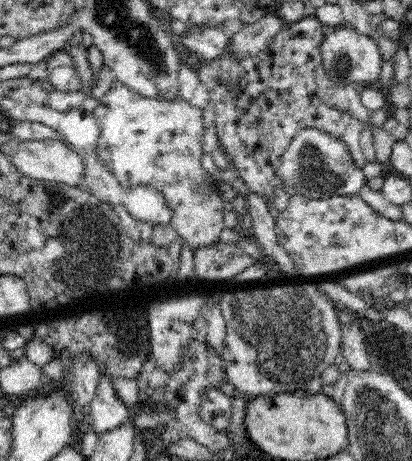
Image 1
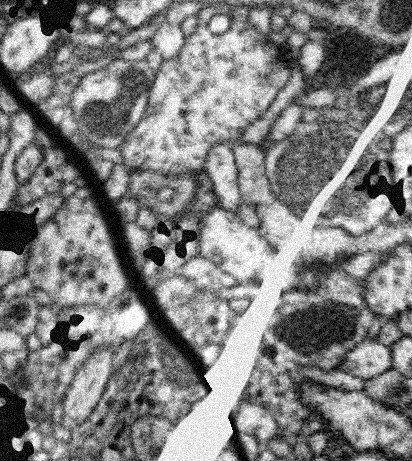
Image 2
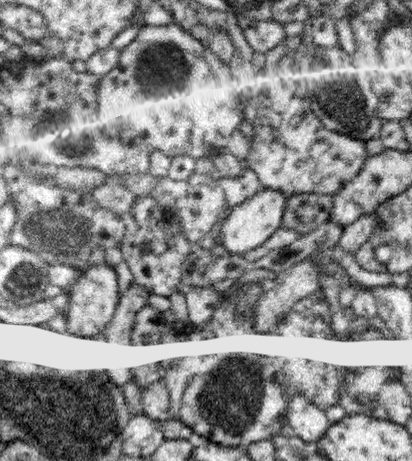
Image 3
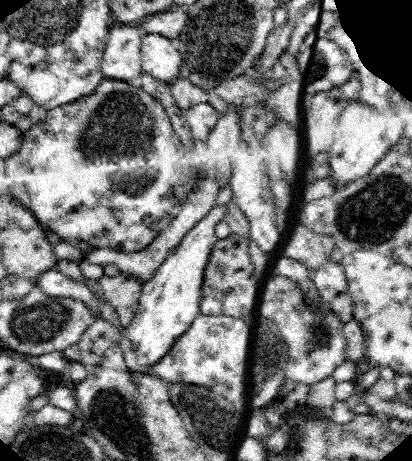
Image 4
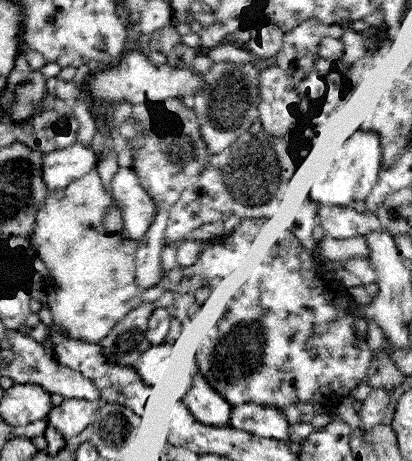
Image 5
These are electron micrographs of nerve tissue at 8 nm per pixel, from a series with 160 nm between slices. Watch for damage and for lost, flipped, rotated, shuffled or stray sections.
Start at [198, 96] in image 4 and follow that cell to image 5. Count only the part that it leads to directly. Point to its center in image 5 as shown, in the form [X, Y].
[91, 291]

